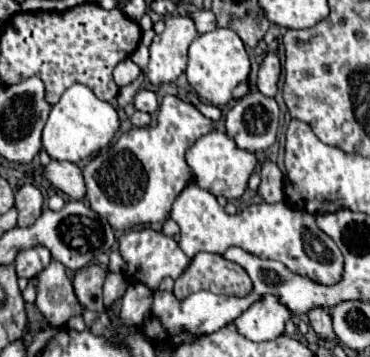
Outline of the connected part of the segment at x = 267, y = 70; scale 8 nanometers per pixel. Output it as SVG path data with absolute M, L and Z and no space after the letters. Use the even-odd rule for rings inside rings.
M268 53L258 67L258 91L266 97L276 95L276 83L280 77L280 59L276 53Z

